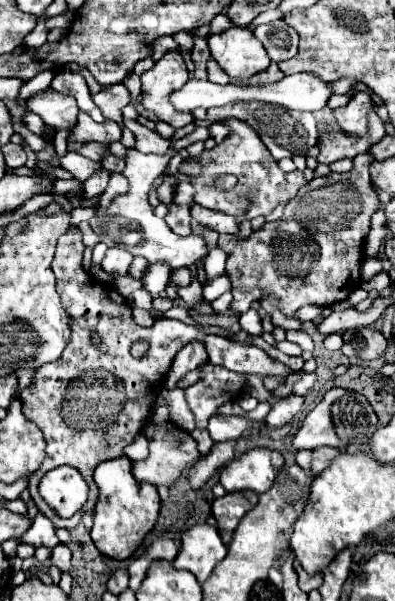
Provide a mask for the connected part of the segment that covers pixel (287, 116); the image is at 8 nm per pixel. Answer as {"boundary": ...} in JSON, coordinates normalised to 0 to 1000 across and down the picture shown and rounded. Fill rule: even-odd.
{"boundary":[[[633,170],[633,173],[592,173],[587,176],[565,176],[534,180],[524,185],[524,195],[516,200],[494,200],[496,211],[527,211],[542,205],[557,205],[582,196],[603,196],[633,206],[694,266],[714,263],[739,263],[749,256],[770,260],[800,236],[805,236],[805,200],[790,186],[739,186],[714,176],[689,176],[689,173],[663,173],[663,170]]]}

